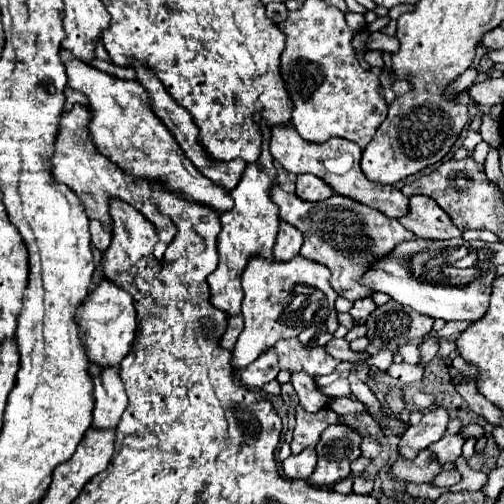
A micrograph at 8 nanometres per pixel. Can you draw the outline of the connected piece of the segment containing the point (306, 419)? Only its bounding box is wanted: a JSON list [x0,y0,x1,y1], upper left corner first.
[290,405,338,453]

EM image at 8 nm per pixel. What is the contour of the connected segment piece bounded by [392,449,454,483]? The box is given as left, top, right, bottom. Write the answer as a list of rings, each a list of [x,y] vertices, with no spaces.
[[[424,449],[412,461],[404,461],[398,457],[398,461],[392,467],[392,475],[402,483],[428,483],[428,479],[434,479],[444,469],[450,471],[454,469],[454,465],[446,463],[440,467],[440,463],[434,459],[434,451]]]

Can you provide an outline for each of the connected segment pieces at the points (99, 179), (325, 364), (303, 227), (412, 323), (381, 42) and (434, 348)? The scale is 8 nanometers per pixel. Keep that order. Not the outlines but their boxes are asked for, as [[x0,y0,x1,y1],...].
[[52,105,176,259],[276,339,340,375],[270,185,416,301],[368,301,434,351],[366,33,398,53],[420,337,438,367]]

